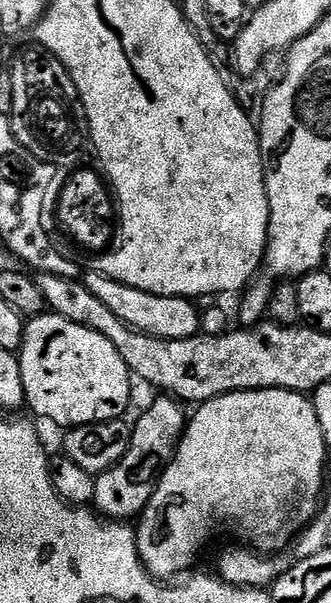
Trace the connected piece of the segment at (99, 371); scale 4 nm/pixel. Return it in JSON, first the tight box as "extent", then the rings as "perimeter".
{"extent":[18,313,134,429],"perimeter":[[[45,313],[29,318],[24,325],[24,341],[18,348],[18,358],[27,410],[63,429],[119,419],[132,403],[134,376],[126,361],[122,361],[122,353],[118,353],[102,333],[94,333],[94,329],[86,329],[86,325],[74,325],[74,321],[66,321],[61,315]]]}

